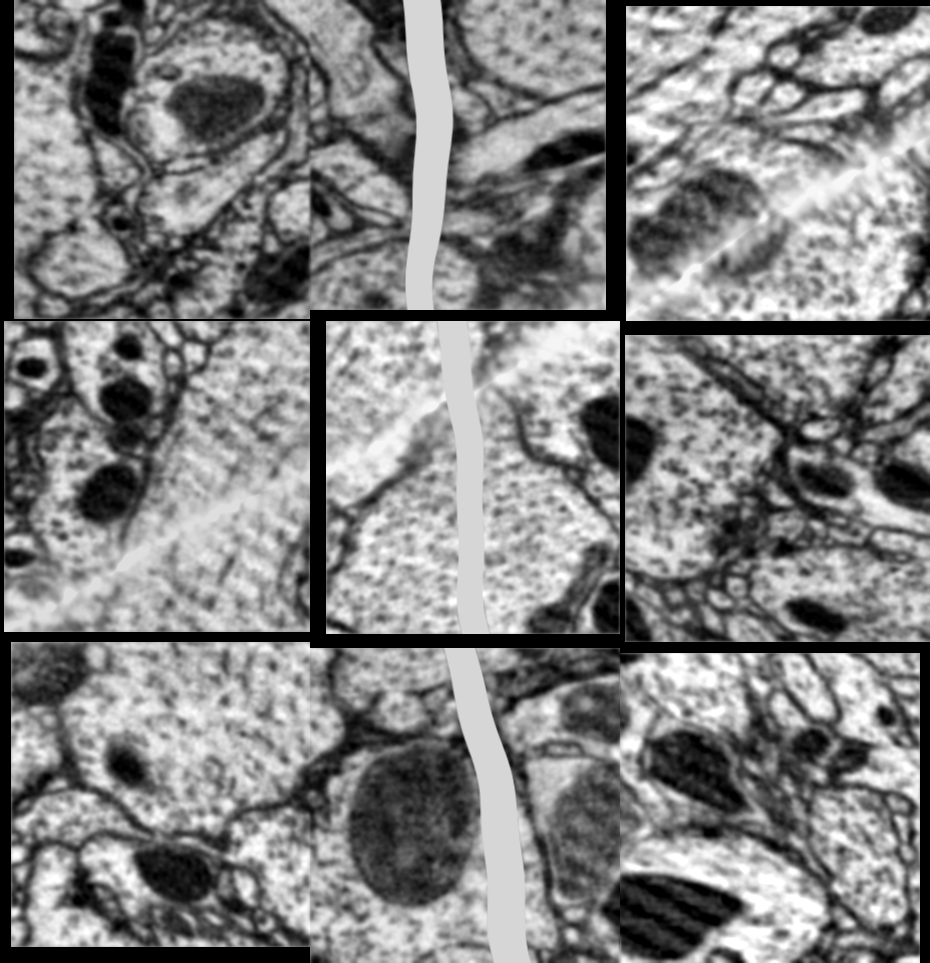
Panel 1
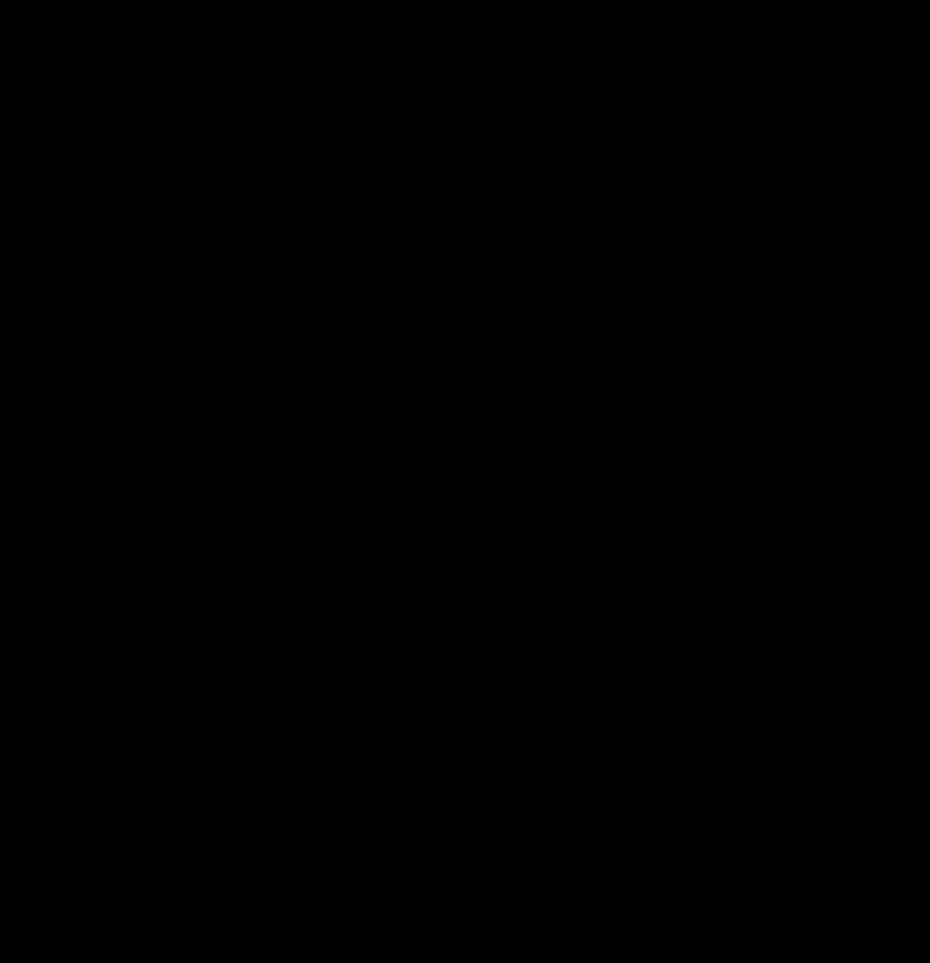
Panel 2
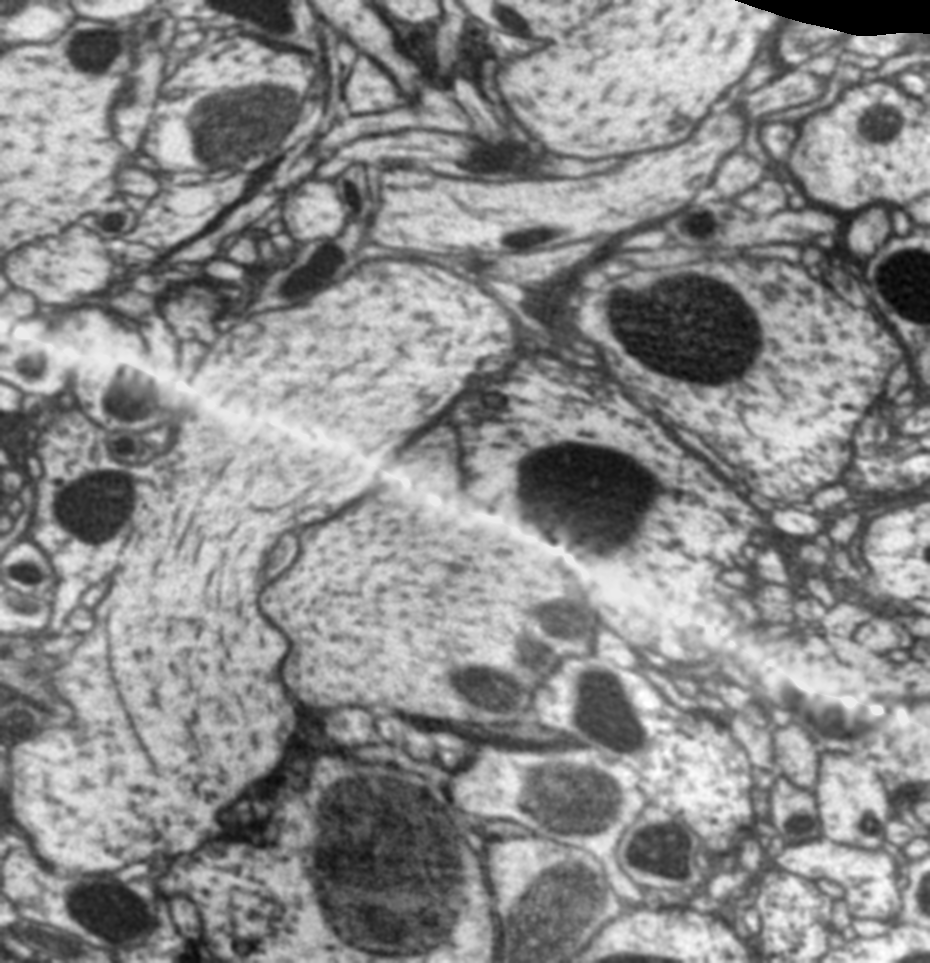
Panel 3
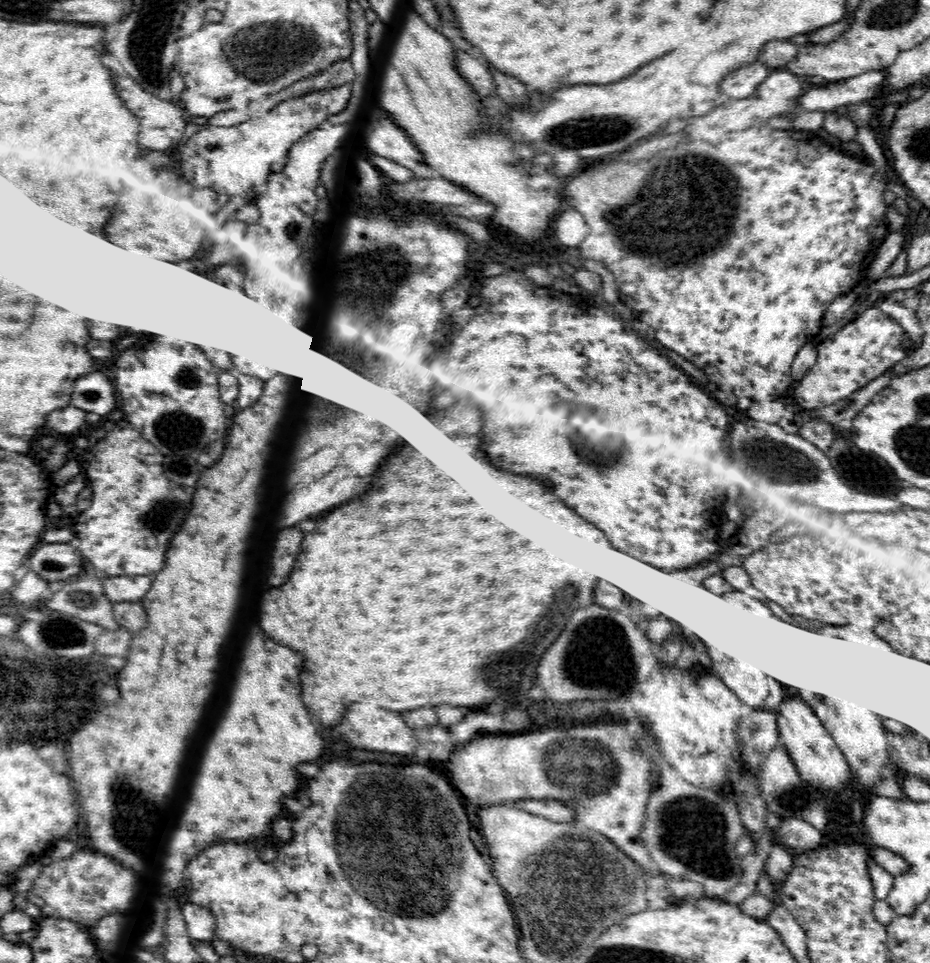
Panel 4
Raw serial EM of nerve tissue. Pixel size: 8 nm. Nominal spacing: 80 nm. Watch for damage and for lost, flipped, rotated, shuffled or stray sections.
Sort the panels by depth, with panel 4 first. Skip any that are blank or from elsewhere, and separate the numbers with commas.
4, 1, 3

